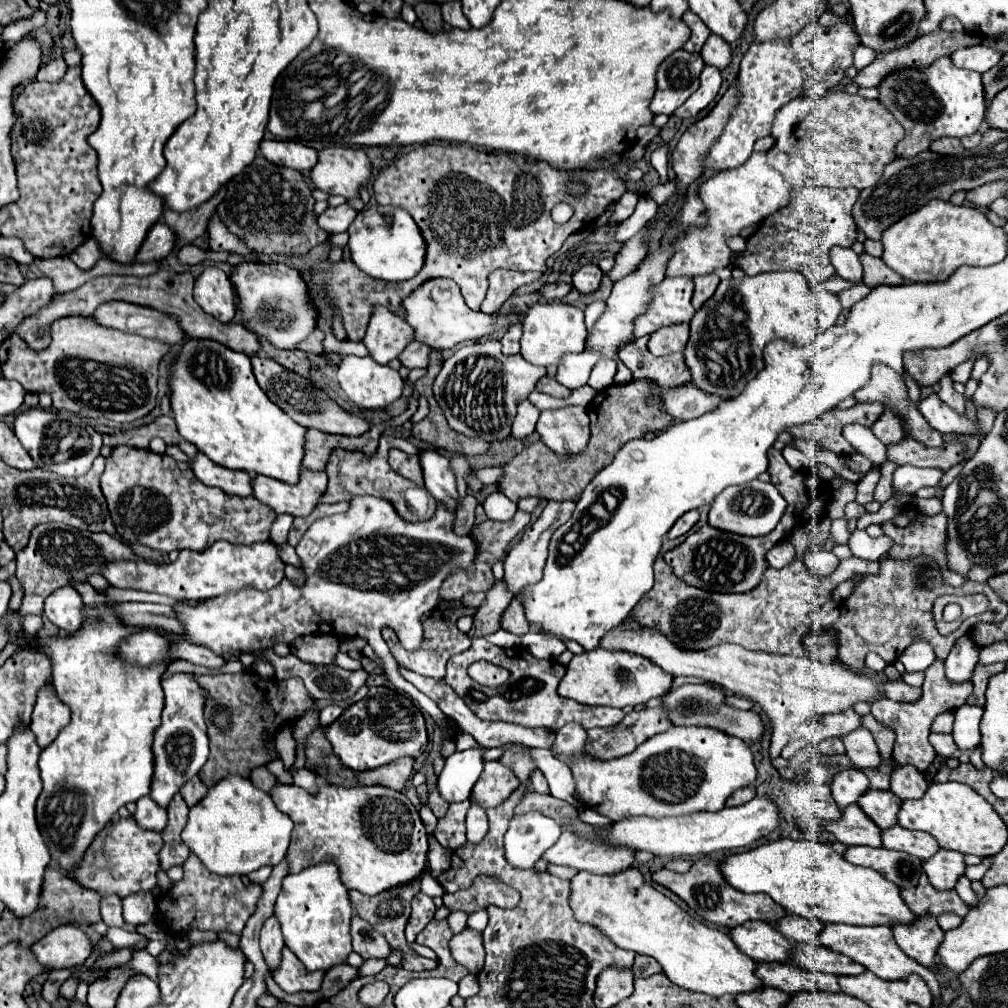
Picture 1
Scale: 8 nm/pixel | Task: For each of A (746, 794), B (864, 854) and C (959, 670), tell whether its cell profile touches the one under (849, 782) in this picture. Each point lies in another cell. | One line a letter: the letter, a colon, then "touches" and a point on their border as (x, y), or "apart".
A: apart
B: apart
C: apart

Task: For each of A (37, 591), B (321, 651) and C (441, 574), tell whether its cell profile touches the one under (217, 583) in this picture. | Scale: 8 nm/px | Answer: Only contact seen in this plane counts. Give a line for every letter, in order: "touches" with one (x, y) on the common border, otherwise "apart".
A: touches (120, 561)
B: apart
C: touches (242, 587)

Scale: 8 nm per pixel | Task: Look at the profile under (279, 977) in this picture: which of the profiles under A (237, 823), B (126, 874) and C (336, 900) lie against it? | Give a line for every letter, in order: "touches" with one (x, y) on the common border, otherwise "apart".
A: apart
B: apart
C: touches (301, 962)

